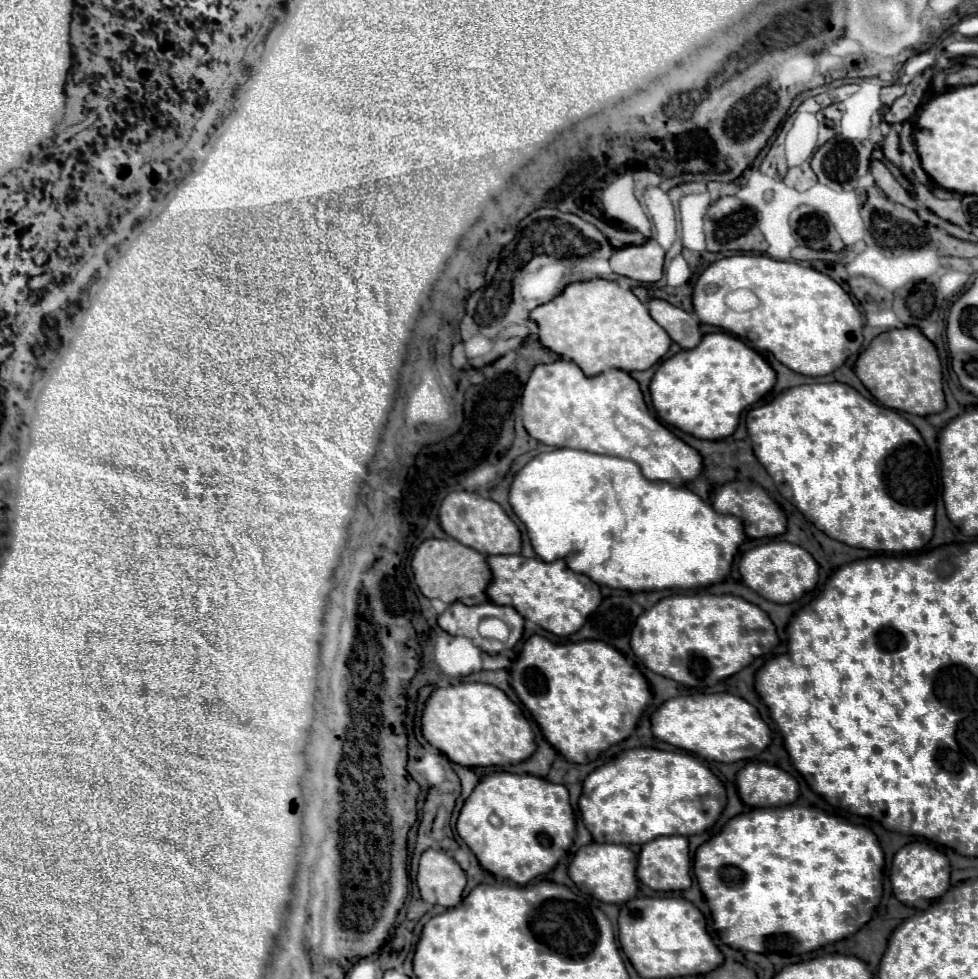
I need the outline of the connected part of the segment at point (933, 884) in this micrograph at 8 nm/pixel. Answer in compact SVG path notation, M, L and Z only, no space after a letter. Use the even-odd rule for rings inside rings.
M916 840L916 842L906 844L894 856L890 882L892 882L892 892L900 902L904 902L906 906L924 908L926 904L940 898L948 890L948 886L950 886L950 862L940 850L926 846L922 840Z

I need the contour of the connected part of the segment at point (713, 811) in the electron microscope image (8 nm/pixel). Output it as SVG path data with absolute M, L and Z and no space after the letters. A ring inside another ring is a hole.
M656 748L626 750L614 762L596 768L582 786L578 800L584 826L590 830L596 842L614 844L646 844L658 836L692 836L714 826L720 812L726 806L726 790L722 782L694 756L682 752L666 752Z

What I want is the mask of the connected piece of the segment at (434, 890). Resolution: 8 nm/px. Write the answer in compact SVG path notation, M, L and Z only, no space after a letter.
M426 850L420 856L418 866L418 888L422 900L454 908L462 900L466 886L466 874L452 856L440 850Z

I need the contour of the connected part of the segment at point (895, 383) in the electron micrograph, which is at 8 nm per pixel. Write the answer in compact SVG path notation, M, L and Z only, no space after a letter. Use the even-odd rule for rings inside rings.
M906 326L876 336L856 360L856 376L868 388L868 392L884 406L908 414L930 416L944 410L942 392L942 366L934 344L916 328Z

